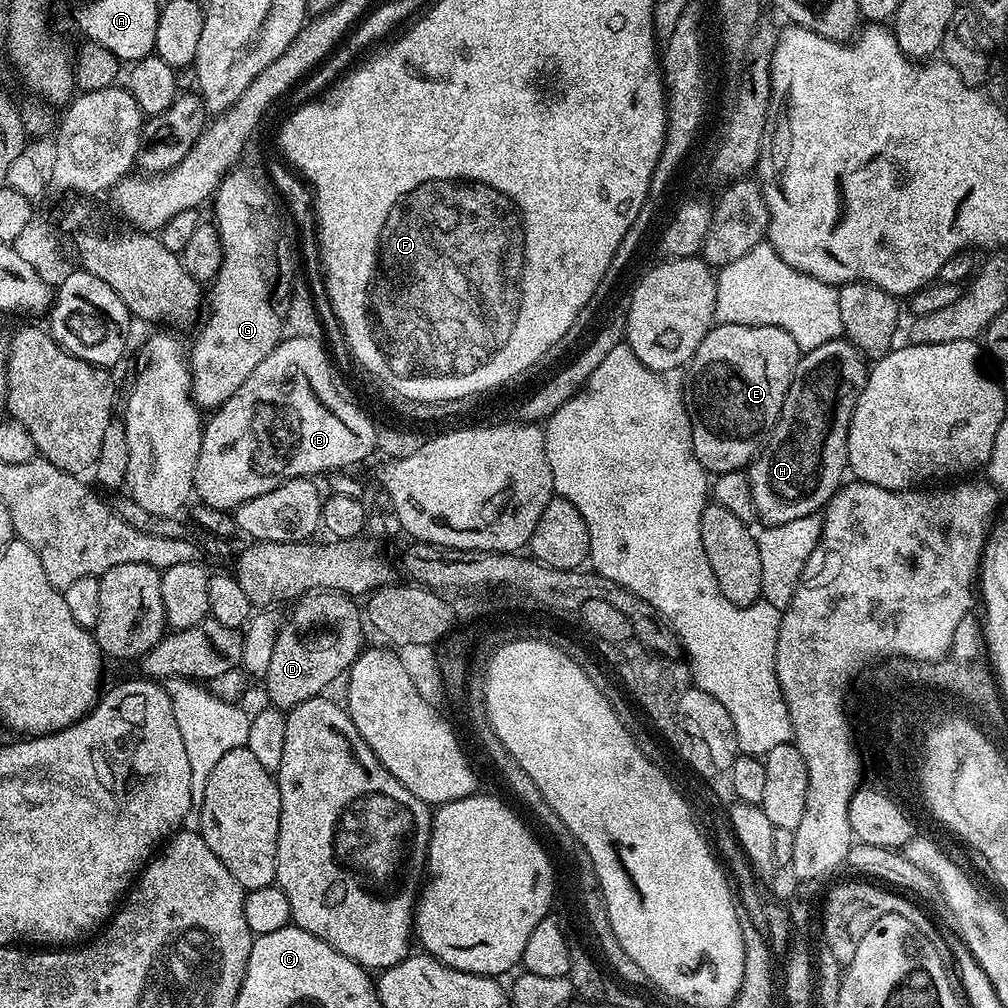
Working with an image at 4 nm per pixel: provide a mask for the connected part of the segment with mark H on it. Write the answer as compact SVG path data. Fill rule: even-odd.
M847 338L839 340L831 340L822 346L818 346L814 350L804 352L800 357L796 373L792 379L790 390L784 399L784 405L780 411L780 417L776 423L776 429L768 437L768 443L764 445L759 456L748 465L746 471L748 474L748 481L750 482L750 494L754 498L754 506L756 507L756 515L765 525L771 526L774 524L785 524L786 522L794 522L794 518L806 518L807 516L815 516L828 504L833 496L840 491L842 481L846 476L846 469L848 468L848 435L850 434L850 418L854 414L854 406L856 405L856 397L860 395L862 386L864 385L864 378L866 375L865 357L862 355L860 349L855 348Z

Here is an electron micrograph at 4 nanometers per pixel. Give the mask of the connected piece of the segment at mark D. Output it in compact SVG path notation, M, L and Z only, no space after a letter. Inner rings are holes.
M309 592L291 605L292 613L283 617L278 638L274 642L274 654L270 654L270 670L262 677L262 684L268 691L267 703L271 707L290 710L310 698L327 693L336 679L343 677L362 651L365 621L357 601L341 592Z

